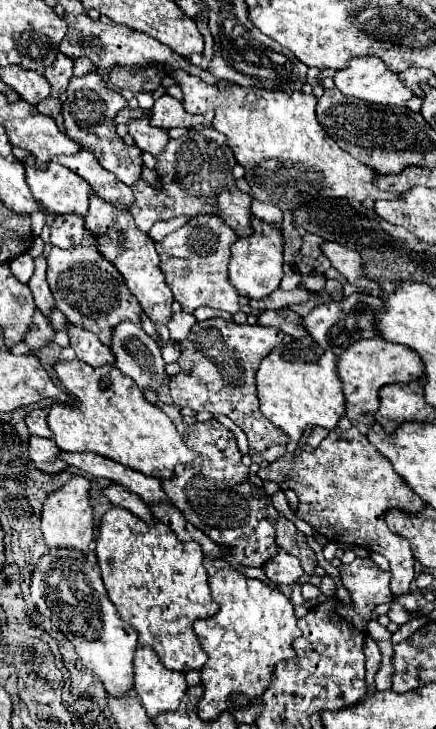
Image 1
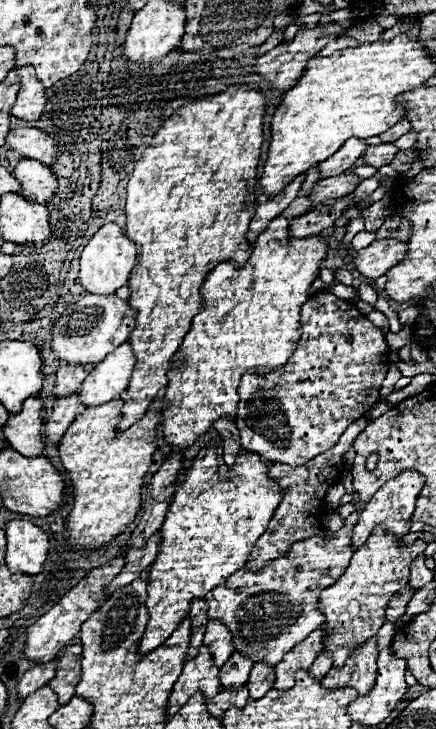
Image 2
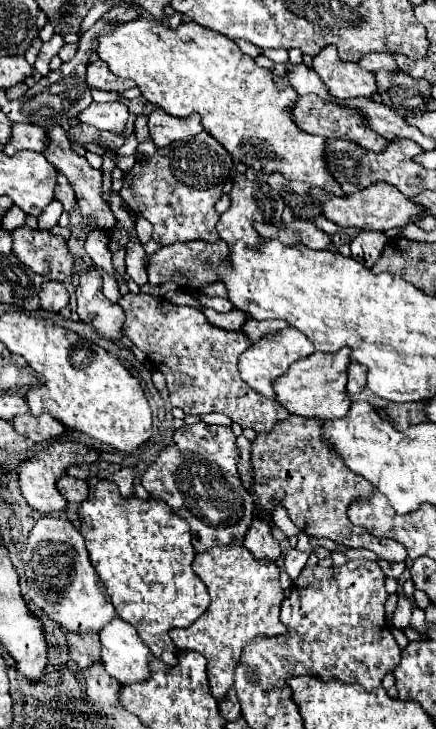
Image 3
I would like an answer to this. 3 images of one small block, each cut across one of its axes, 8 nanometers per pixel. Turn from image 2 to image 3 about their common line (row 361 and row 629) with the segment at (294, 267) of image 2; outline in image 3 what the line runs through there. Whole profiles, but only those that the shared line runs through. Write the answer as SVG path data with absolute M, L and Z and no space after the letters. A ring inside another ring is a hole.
M216 546L196 554L192 568L208 586L212 602L194 624L188 628L174 628L170 636L178 650L194 650L208 660L206 672L212 696L224 700L234 686L234 666L240 662L244 644L254 638L278 638L288 630L280 620L280 606L284 600L280 570L274 562L256 560L244 546Z

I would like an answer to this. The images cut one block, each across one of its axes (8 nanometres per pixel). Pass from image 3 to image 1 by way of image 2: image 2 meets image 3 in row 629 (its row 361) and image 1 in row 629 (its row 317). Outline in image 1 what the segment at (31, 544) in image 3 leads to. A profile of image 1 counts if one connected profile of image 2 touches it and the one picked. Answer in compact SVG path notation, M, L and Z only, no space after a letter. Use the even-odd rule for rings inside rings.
M70 548L50 550L38 560L30 588L38 610L68 636L80 660L102 680L106 692L114 698L130 696L134 690L138 632L118 616L106 594L100 572L92 568L88 556Z

